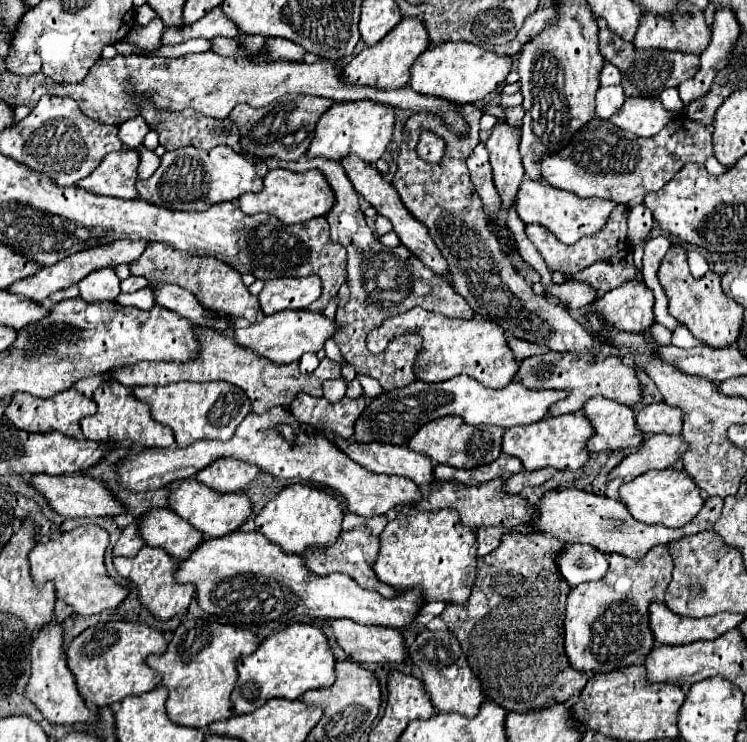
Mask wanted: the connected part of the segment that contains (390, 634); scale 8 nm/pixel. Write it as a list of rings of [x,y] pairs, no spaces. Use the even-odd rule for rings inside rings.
[[[346,618],[324,622],[336,636],[338,646],[360,664],[372,662],[402,662],[404,638],[398,628],[362,626]]]

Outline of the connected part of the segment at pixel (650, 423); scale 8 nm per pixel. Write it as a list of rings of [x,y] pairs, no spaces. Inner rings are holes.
[[[666,402],[648,404],[638,412],[636,424],[644,434],[676,436],[682,432],[682,412],[678,408],[668,406]]]

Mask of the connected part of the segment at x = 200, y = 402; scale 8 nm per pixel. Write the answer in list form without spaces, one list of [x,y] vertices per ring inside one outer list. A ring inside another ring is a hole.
[[[178,382],[166,386],[138,386],[134,388],[134,396],[140,402],[150,406],[152,418],[160,424],[166,424],[174,430],[176,444],[186,448],[196,440],[230,440],[238,428],[238,424],[252,412],[250,400],[234,384],[228,382]]]

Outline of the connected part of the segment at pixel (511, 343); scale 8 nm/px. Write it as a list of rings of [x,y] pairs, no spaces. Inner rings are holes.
[[[508,338],[508,348],[514,352],[516,360],[524,360],[528,356],[548,352],[546,346],[534,346],[532,342],[522,342],[522,338]]]

